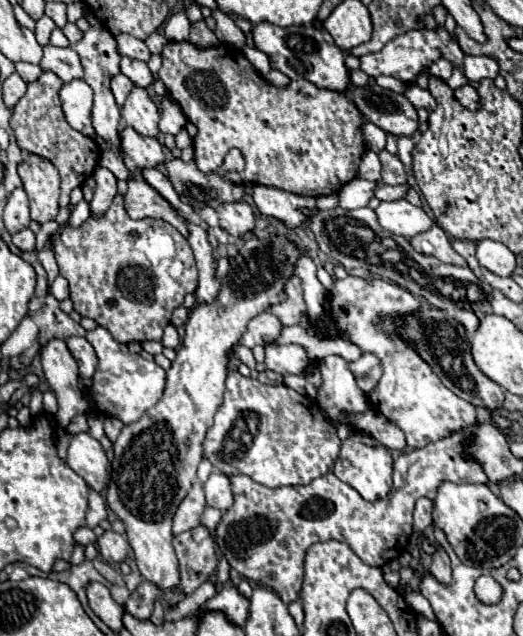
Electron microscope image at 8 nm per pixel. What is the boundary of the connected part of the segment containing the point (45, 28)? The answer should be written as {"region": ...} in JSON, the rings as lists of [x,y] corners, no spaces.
{"region":[[[40,17],[38,19],[38,23],[36,23],[36,39],[38,39],[38,43],[40,45],[48,45],[50,43],[50,33],[52,33],[52,29],[54,29],[56,25],[54,25],[54,21],[50,19],[50,17]]]}

